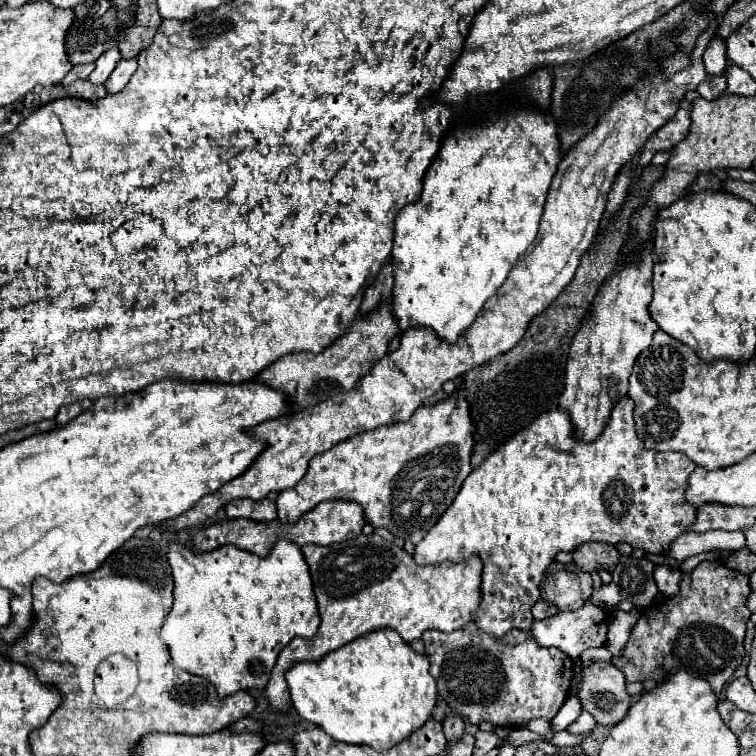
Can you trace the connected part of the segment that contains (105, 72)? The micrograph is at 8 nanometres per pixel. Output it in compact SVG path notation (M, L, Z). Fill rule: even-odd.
M112 48L112 50L104 52L104 54L96 60L96 68L94 68L94 72L88 76L88 80L90 80L92 84L104 84L104 82L108 80L108 76L112 74L112 70L116 68L116 64L118 64L120 58L122 58L122 56L120 56L118 48Z

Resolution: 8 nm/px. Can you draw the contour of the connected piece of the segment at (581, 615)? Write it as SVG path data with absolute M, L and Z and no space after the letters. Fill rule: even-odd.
M584 604L580 610L574 612L558 612L548 620L536 620L532 626L532 636L538 640L540 646L556 646L570 658L578 658L586 648L604 646L608 634L608 612L596 604Z

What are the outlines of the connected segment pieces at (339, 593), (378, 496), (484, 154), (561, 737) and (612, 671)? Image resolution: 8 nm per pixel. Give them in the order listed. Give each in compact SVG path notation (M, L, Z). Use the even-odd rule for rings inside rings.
M358 536L350 542L316 546L302 546L302 554L308 562L314 582L314 594L322 624L314 638L294 638L278 656L272 668L264 696L270 710L276 714L288 714L292 700L286 684L286 672L296 662L314 662L328 652L346 646L348 642L382 628L398 630L404 642L418 640L426 630L454 632L470 622L480 602L480 558L470 556L460 564L436 564L418 566L408 552L400 546L372 536Z
M458 392L458 396L442 400L434 406L420 406L408 422L380 426L372 432L348 438L328 452L314 456L310 460L306 476L294 488L282 490L278 494L278 520L296 522L304 512L312 510L324 500L350 500L362 506L364 522L372 524L372 528L388 528L388 532L398 534L402 540L410 538L414 544L418 544L420 540L424 540L426 532L440 520L444 510L454 502L456 494L462 488L462 482L472 472L470 450L472 420L468 420L468 404L464 400L464 392Z
M516 110L506 116L496 116L492 124L480 124L480 128L456 128L452 136L444 138L444 144L440 146L440 152L436 160L428 166L428 172L424 174L424 188L418 198L418 202L408 204L404 210L398 212L394 222L394 248L392 248L392 268L394 268L394 288L392 288L392 316L398 322L400 332L406 332L408 328L420 326L420 328L432 328L436 336L448 344L456 344L460 334L466 332L472 322L476 320L478 312L482 310L484 302L504 284L508 272L516 266L518 258L526 252L526 248L532 244L538 232L538 222L544 210L544 200L548 194L548 184L552 182L552 176L556 174L556 166L560 162L560 152L556 152L556 124L552 124L550 114L546 112L528 112L528 110Z
M562 730L562 732L556 732L554 736L552 736L552 740L550 740L550 744L554 744L554 746L560 746L560 748L566 748L566 746L578 746L578 744L582 744L588 736L592 736L592 732L586 732L586 734L570 734L568 730Z
M596 662L590 668L574 666L574 674L582 674L582 688L576 696L598 724L614 726L630 710L632 698L626 690L624 674L610 662Z

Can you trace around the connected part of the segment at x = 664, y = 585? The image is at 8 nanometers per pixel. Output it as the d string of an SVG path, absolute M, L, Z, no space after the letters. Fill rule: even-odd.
M656 566L654 580L656 580L658 590L660 590L666 598L672 598L672 596L678 594L680 570L678 570L678 568L670 568L670 566Z

